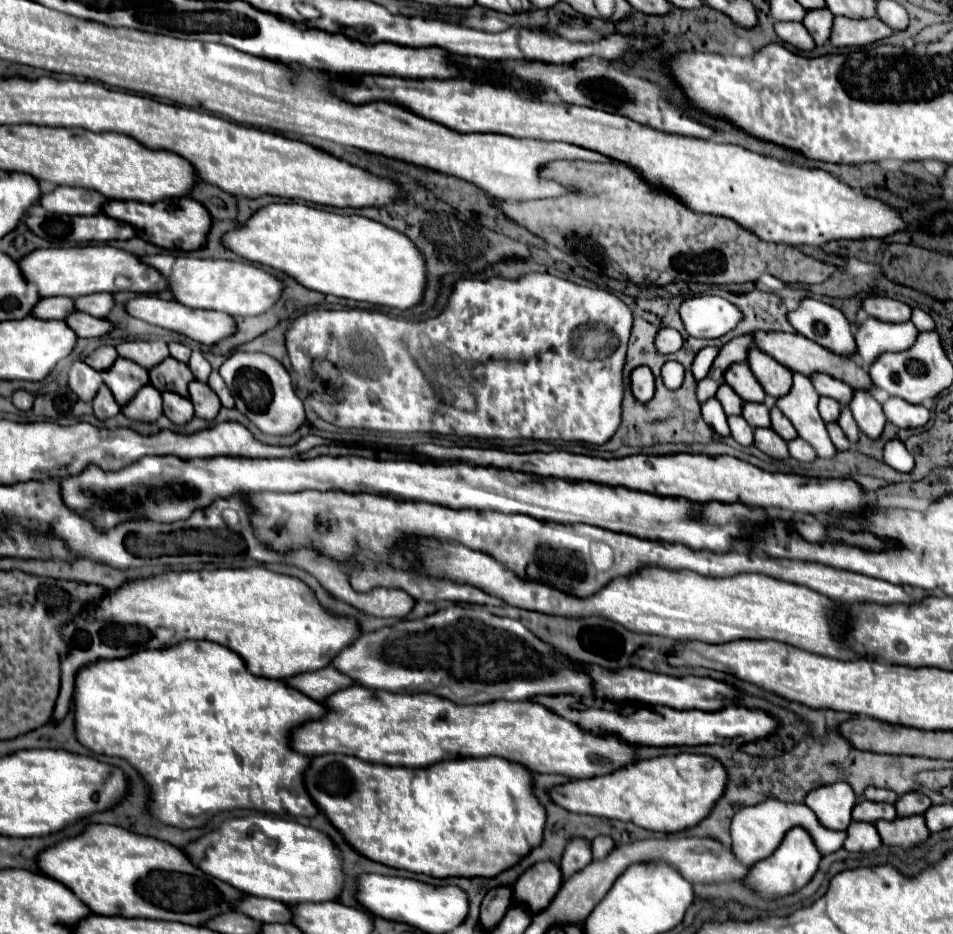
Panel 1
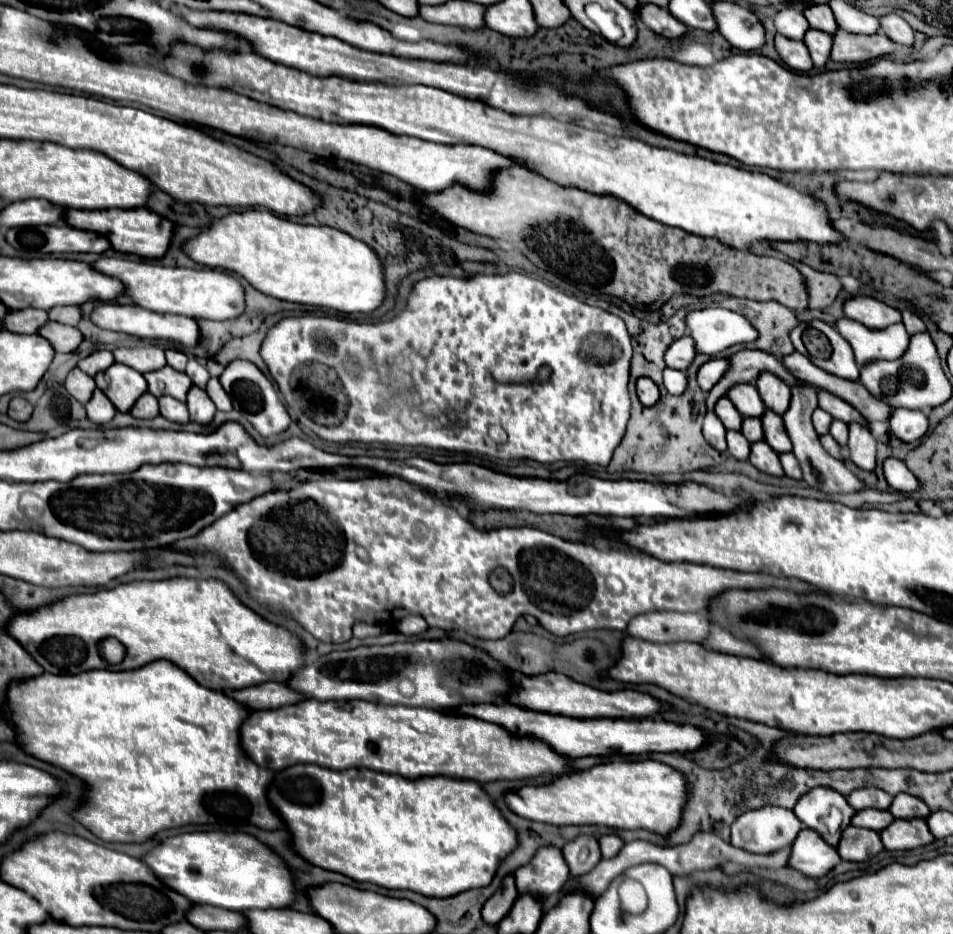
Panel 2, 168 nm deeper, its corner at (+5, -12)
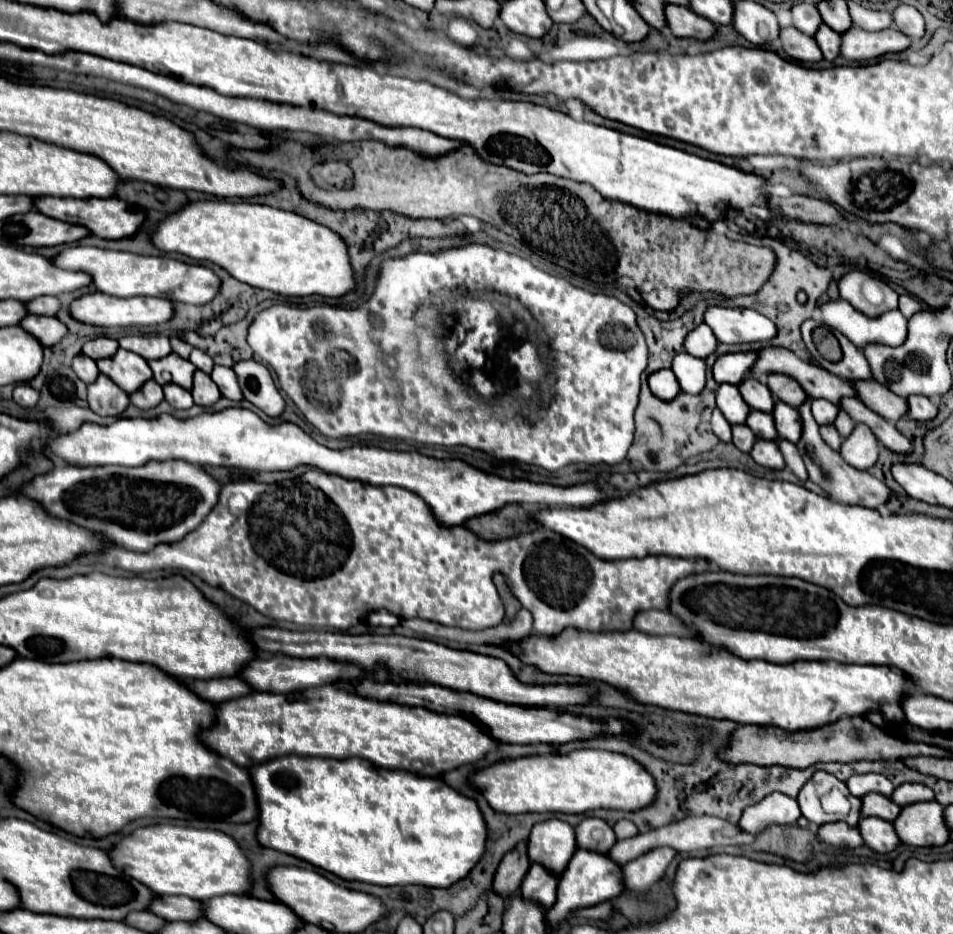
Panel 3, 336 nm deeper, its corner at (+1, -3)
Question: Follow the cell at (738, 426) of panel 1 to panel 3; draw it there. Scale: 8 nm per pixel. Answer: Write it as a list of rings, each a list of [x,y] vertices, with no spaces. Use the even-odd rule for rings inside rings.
[[[733,425],[733,445],[745,453],[751,451],[755,443],[755,435],[747,425]]]

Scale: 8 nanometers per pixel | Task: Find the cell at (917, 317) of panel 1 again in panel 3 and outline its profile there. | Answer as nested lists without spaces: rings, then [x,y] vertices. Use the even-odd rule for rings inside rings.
[[[901,295],[899,297],[899,311],[911,319],[915,313],[921,311],[921,301],[917,297],[911,297],[911,295]]]

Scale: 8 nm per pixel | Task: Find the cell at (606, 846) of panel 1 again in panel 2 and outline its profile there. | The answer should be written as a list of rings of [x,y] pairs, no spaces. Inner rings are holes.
[[[607,834],[607,836],[599,838],[599,844],[601,844],[603,858],[611,858],[611,856],[615,856],[623,848],[625,842],[619,836],[615,836],[615,834]]]

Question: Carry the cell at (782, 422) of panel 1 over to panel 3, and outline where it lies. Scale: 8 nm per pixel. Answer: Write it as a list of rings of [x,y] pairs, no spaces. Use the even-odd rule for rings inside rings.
[[[777,401],[775,409],[773,409],[773,419],[775,419],[775,427],[779,433],[779,439],[787,439],[791,443],[797,443],[801,437],[801,419],[795,407]]]

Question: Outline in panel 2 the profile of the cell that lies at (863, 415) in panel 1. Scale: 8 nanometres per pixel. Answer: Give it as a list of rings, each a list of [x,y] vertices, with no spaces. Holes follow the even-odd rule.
[[[849,424],[849,450],[851,462],[861,470],[875,468],[875,438],[861,424]]]

